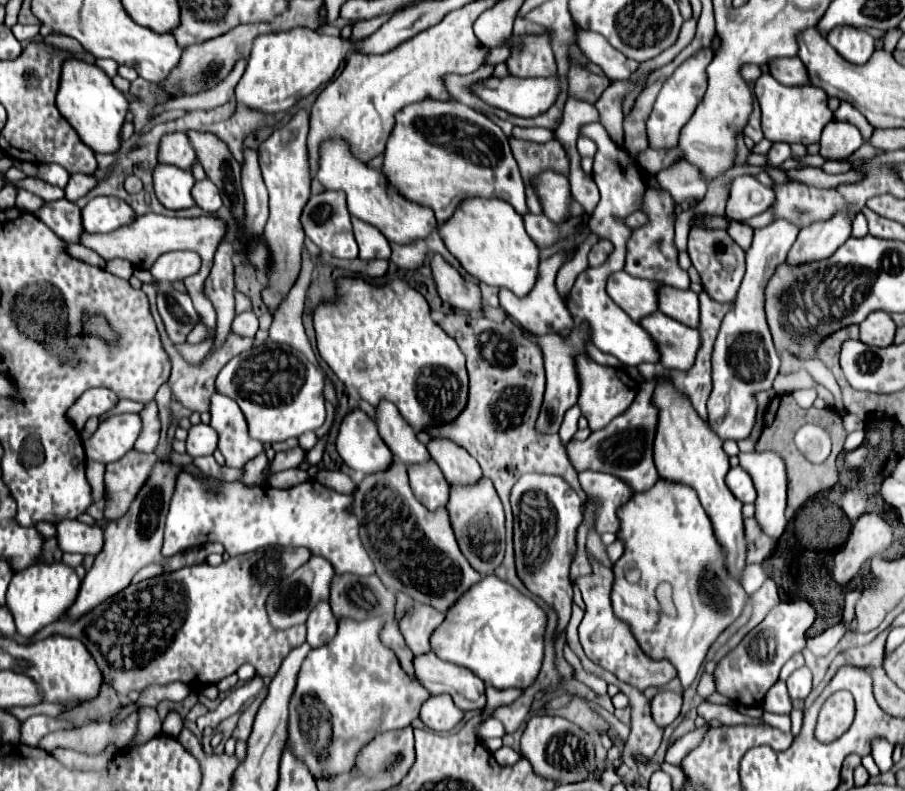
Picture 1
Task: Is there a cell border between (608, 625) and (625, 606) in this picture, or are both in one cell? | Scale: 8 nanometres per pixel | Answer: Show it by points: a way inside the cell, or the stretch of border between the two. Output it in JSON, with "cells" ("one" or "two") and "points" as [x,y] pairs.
{"cells":"two","points":[[612,569],[614,581],[611,587],[610,598],[613,613],[619,621],[627,623],[639,647],[645,652],[645,655],[652,659]]}

